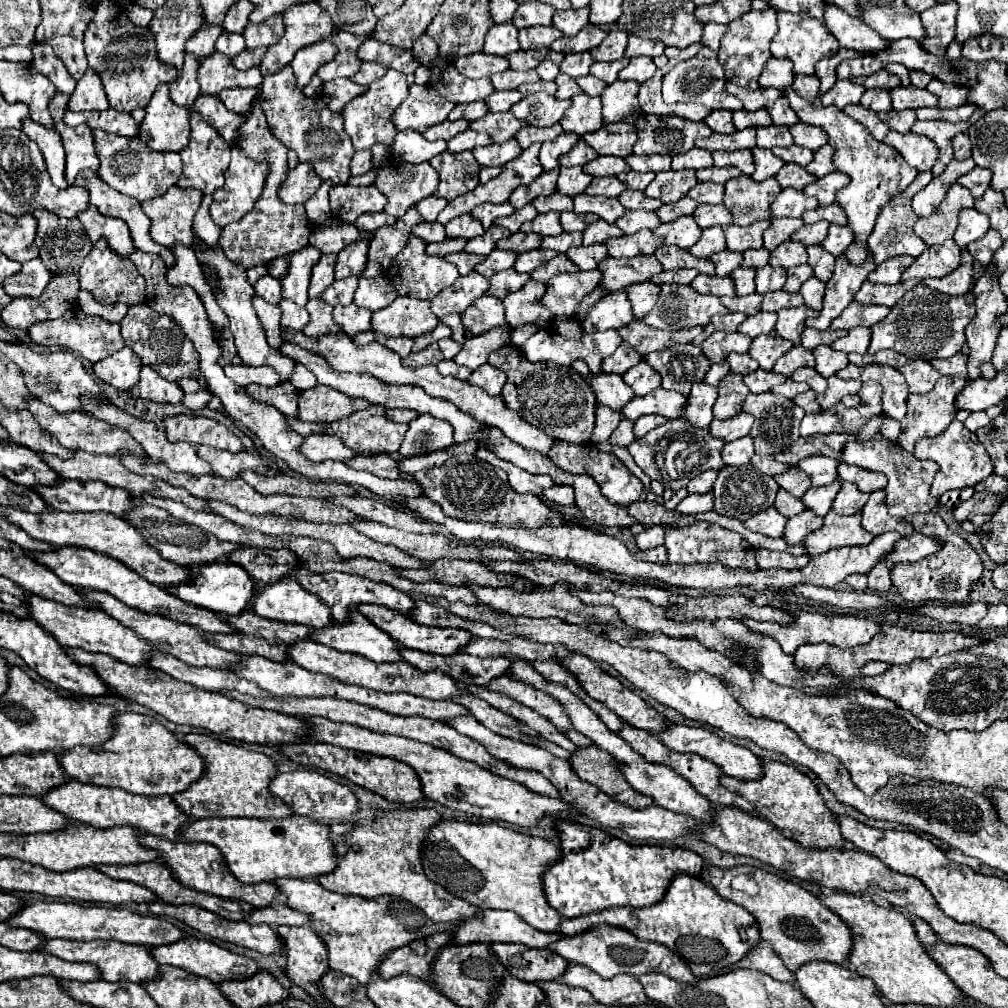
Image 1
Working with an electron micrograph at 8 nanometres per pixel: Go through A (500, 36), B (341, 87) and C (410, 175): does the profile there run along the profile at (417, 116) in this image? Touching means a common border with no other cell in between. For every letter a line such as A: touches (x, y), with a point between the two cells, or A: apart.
A: apart
B: apart
C: apart

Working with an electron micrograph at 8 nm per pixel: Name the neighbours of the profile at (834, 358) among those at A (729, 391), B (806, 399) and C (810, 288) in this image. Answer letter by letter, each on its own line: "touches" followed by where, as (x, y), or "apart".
A: apart
B: apart
C: apart

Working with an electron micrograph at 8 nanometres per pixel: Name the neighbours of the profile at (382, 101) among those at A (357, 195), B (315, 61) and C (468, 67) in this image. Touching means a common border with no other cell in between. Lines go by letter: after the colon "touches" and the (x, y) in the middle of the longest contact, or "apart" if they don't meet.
A: apart
B: apart
C: apart

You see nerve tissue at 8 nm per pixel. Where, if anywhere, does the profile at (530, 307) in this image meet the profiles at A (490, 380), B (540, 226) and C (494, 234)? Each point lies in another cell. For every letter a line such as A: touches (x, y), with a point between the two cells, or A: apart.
A: apart
B: apart
C: apart

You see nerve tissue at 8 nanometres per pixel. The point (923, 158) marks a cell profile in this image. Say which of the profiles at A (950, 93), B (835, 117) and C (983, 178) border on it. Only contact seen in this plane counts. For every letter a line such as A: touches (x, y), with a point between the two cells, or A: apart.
A: apart
B: touches (900, 155)
C: apart

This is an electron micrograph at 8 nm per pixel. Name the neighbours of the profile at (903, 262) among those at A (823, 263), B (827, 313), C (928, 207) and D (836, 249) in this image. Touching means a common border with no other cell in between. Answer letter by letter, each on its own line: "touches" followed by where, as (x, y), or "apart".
A: apart
B: touches (872, 271)
C: apart
D: apart

